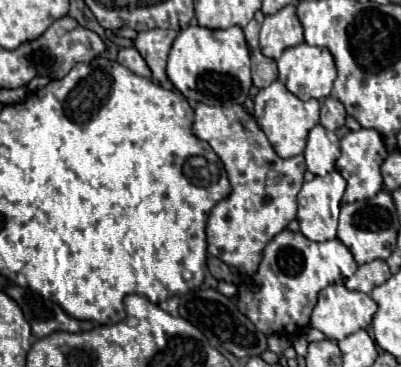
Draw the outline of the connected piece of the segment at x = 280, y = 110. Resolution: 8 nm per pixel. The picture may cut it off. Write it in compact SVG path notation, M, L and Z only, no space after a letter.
M275 81L273 85L269 85L257 93L255 119L261 125L267 139L271 141L271 145L275 147L279 157L285 157L285 159L295 157L295 155L303 153L307 135L313 129L313 125L317 125L317 121L319 121L319 101L317 99L301 101L281 81Z

